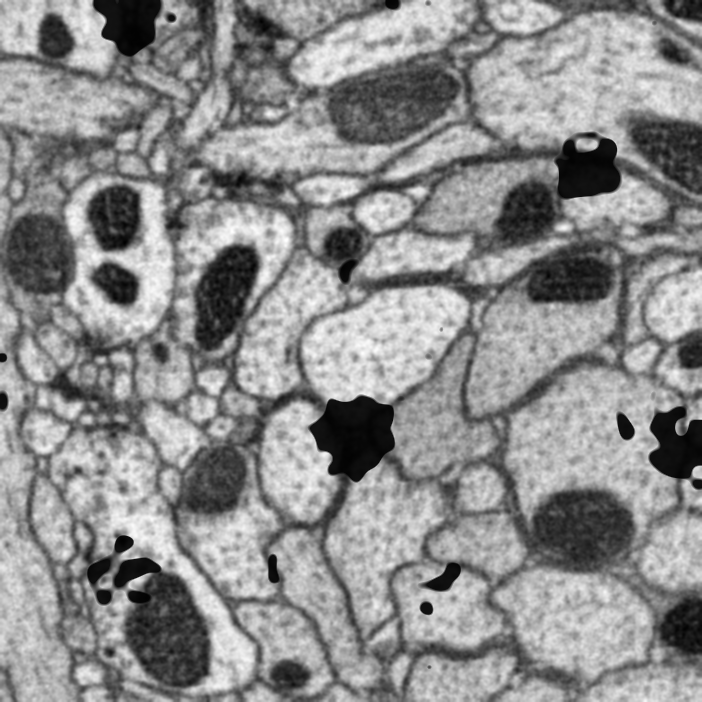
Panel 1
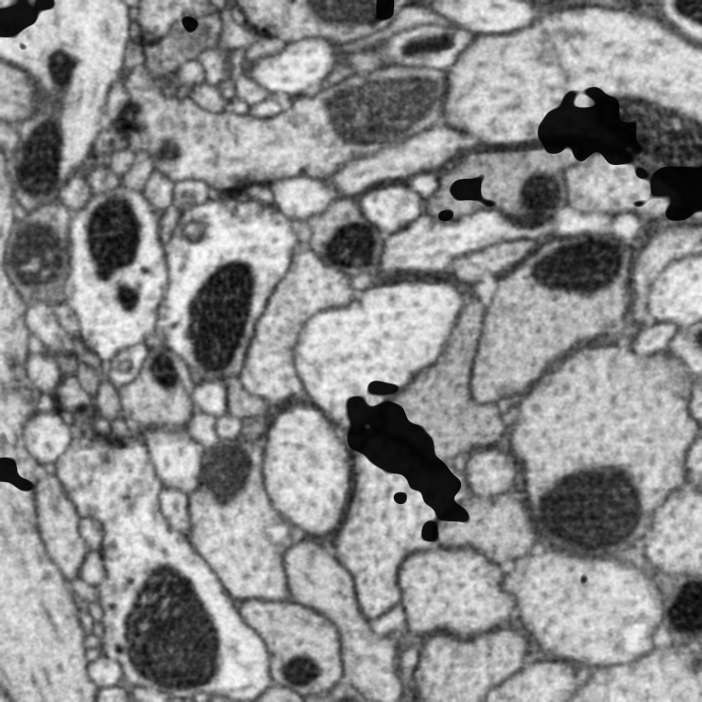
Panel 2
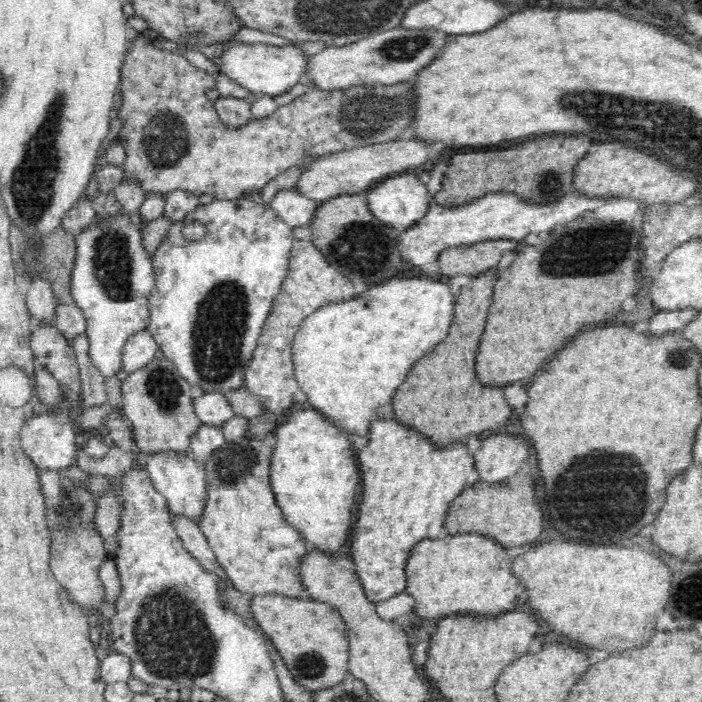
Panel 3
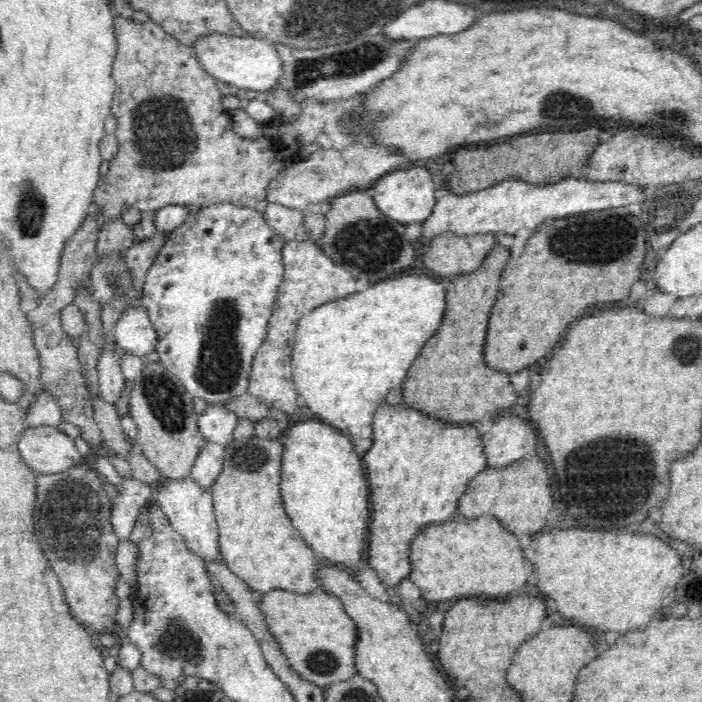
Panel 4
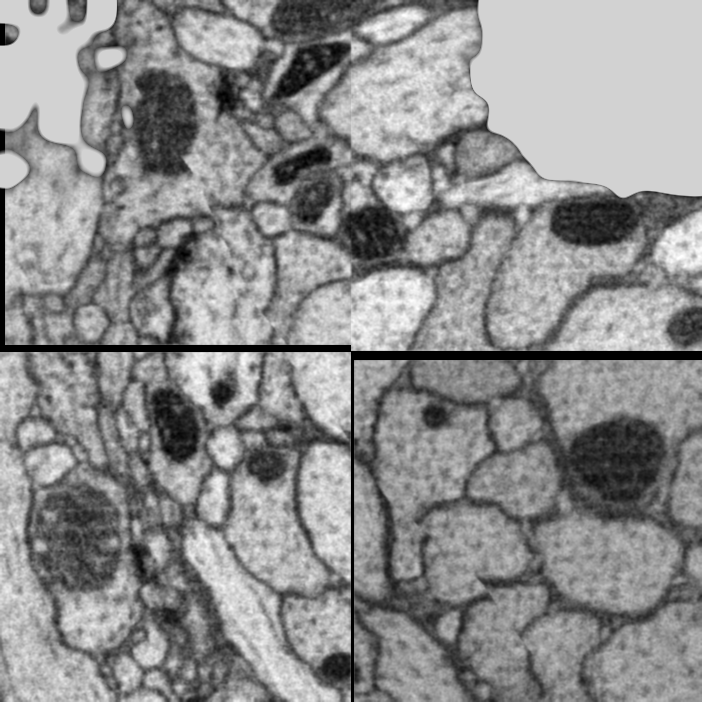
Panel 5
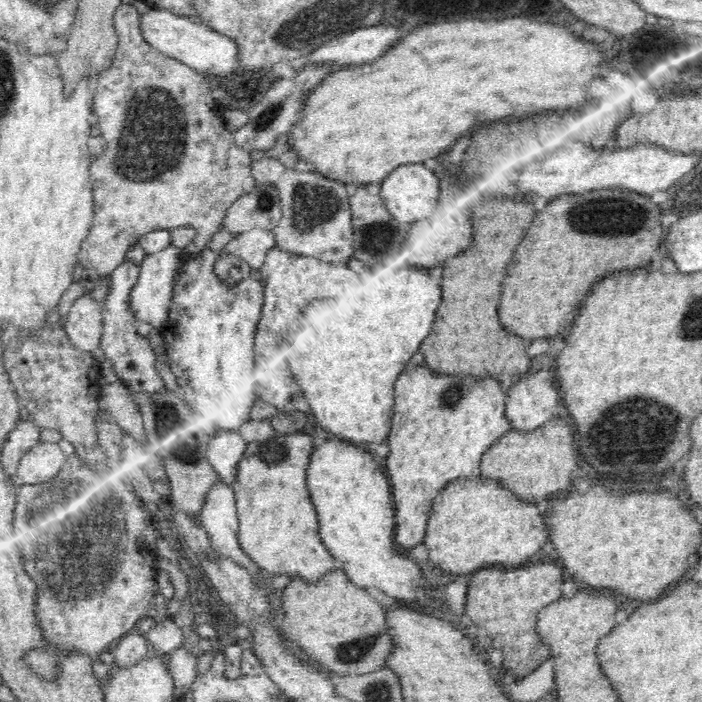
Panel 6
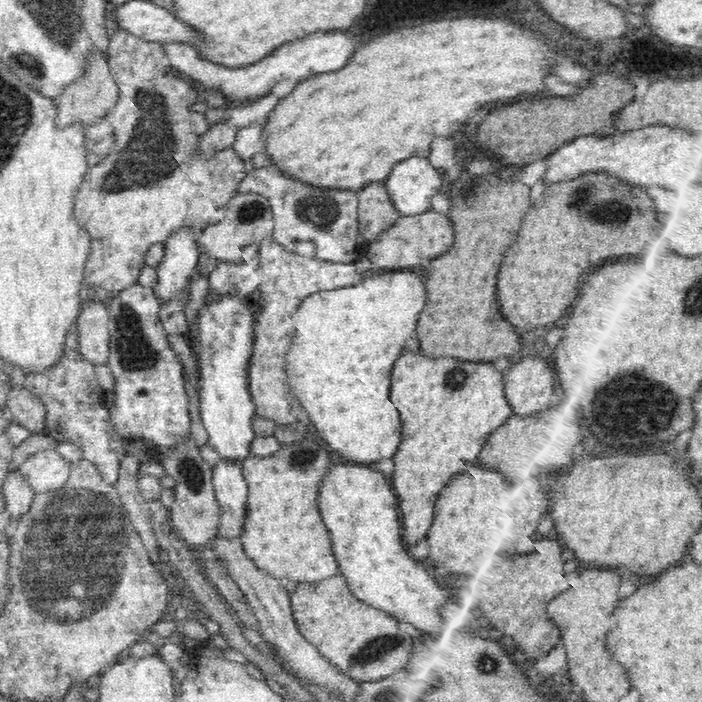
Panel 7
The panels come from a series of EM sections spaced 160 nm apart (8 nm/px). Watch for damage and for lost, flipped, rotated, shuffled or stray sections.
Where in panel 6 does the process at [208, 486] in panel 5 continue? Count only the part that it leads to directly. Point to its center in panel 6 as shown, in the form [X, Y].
[219, 518]

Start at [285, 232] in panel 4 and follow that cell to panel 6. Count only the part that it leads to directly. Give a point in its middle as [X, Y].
[252, 247]

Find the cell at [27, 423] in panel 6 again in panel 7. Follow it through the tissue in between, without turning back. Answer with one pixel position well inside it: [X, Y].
[18, 496]

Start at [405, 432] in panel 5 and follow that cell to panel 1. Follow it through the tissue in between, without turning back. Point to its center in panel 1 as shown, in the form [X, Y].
[385, 522]

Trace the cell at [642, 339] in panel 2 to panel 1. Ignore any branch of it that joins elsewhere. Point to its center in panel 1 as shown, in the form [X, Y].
[642, 357]

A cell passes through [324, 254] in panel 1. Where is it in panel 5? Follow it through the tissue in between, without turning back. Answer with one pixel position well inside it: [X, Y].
[369, 234]

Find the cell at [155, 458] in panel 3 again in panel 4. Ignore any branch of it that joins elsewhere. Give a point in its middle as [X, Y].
[191, 512]

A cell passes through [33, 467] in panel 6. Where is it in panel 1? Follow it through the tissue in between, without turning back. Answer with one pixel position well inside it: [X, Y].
[45, 434]

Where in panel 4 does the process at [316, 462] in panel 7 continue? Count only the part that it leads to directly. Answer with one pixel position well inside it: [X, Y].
[260, 545]

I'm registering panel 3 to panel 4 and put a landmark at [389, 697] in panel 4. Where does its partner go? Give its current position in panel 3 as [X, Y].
[389, 697]

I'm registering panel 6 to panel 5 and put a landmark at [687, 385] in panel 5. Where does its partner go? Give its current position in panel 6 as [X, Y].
[693, 381]

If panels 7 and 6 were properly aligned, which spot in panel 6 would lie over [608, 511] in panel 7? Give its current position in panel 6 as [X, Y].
[614, 518]

